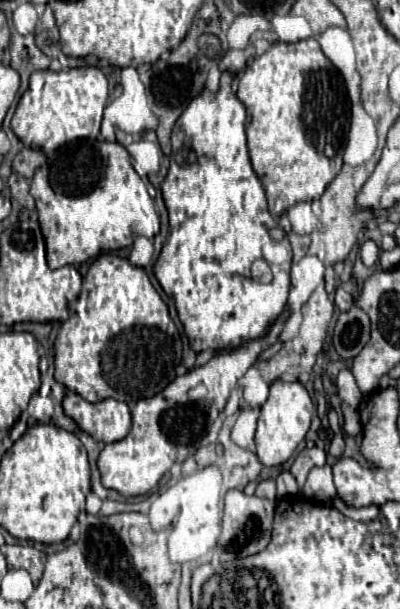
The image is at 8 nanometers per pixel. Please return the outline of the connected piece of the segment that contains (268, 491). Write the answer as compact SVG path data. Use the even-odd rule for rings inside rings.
M271 478L261 480L261 482L257 484L255 496L259 496L259 498L267 498L267 500L275 500L275 480L271 480Z

